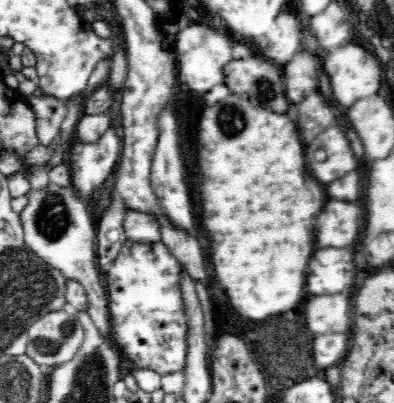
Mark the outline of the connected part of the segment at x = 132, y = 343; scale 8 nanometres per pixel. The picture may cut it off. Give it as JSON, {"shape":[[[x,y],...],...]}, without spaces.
{"shape":[[[128,239],[108,274],[109,307],[115,342],[127,354],[133,368],[155,370],[162,375],[180,371],[186,356],[186,325],[180,299],[180,262],[162,242],[146,244]]]}

